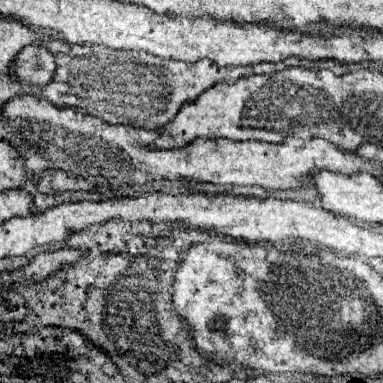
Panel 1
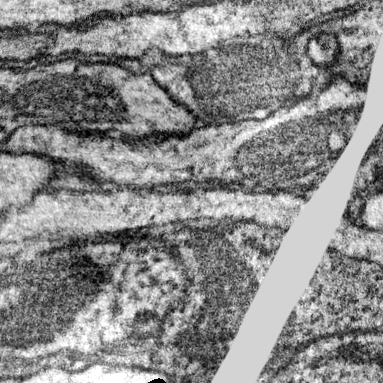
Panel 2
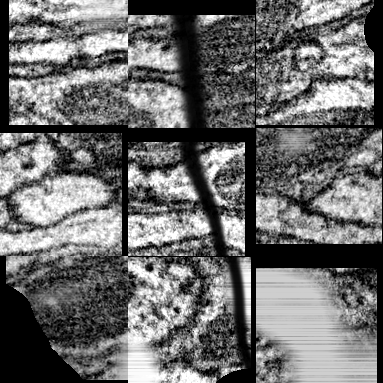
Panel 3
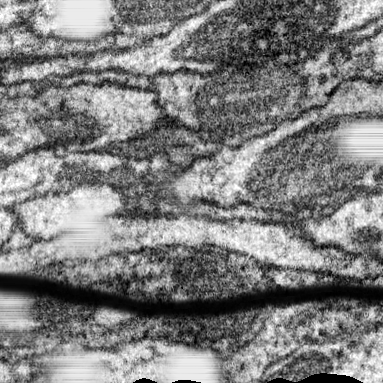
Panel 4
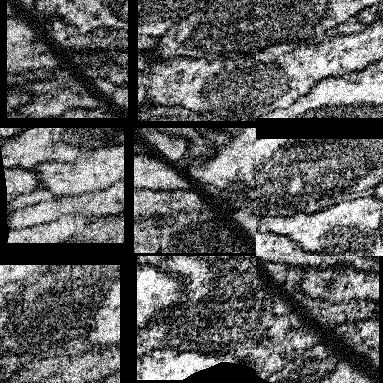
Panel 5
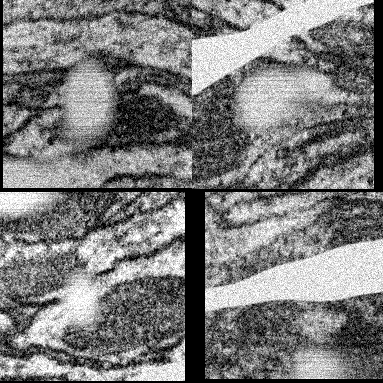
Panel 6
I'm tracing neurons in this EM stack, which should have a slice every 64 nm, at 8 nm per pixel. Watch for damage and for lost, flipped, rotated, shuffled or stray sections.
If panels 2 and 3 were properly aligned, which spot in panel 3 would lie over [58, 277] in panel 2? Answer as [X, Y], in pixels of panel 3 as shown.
[101, 279]

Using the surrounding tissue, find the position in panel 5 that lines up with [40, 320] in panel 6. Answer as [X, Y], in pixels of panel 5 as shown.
[242, 147]

